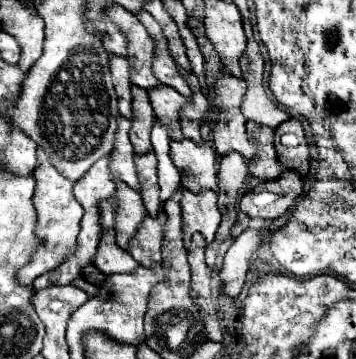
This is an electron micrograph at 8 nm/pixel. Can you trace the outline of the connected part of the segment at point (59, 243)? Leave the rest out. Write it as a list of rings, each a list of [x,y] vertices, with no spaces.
[[[38,150],[38,164],[32,172],[32,176],[36,178],[36,188],[34,188],[34,208],[36,208],[36,236],[42,240],[42,244],[34,250],[32,260],[18,270],[18,282],[22,286],[32,286],[32,282],[56,268],[68,254],[72,254],[72,250],[76,248],[76,236],[80,230],[80,218],[84,214],[82,206],[76,202],[76,198],[72,196],[72,182],[68,182],[68,178],[64,178],[58,170],[54,170],[54,166],[48,162],[44,150]]]

